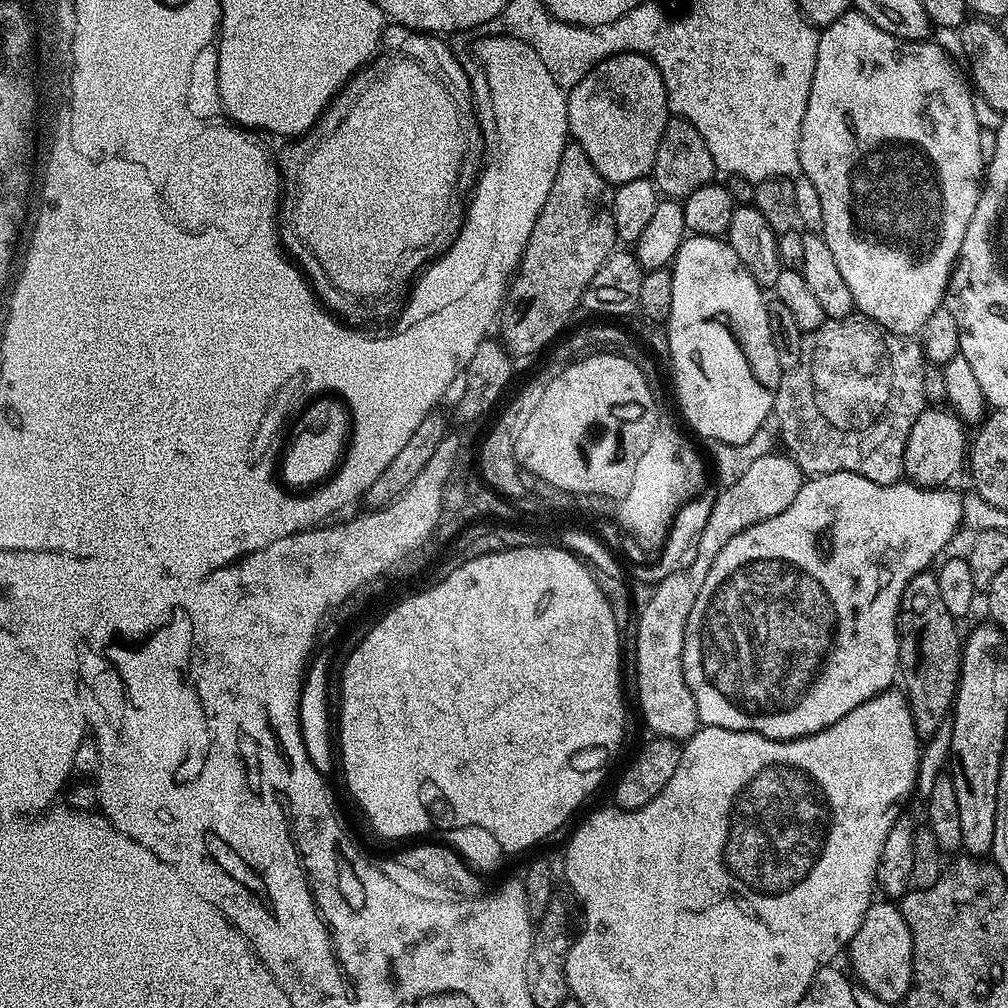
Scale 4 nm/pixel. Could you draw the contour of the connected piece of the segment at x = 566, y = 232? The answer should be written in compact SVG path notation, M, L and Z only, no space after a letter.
M569 142L562 150L562 162L558 162L558 174L554 174L550 198L546 198L546 206L542 206L542 214L538 214L534 230L530 230L526 250L510 281L504 307L498 317L499 339L513 357L532 356L544 347L547 349L561 335L559 332L567 326L568 319L575 314L576 308L578 312L581 307L584 292L590 286L594 274L598 274L608 255L617 251L618 239L612 213L613 193L608 181L598 174L598 170L594 170L594 162L586 158L586 150Z

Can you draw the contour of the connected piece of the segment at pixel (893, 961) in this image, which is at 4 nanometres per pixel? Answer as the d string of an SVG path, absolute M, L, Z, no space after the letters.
M873 902L866 910L862 926L858 926L858 934L854 934L847 946L846 957L852 963L851 975L858 981L859 987L896 1006L912 989L912 935L899 907L892 902L884 903L888 904Z

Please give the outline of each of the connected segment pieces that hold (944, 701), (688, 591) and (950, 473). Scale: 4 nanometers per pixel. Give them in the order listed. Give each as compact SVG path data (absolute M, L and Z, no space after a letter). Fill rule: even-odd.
M925 570L914 574L906 582L906 590L900 599L902 631L900 637L899 675L904 676L908 705L912 711L914 730L921 741L928 742L931 736L940 732L949 719L956 702L956 687L960 681L960 654L962 632L956 629L958 620L946 610L938 590L936 572ZM905 624L905 628L904 628ZM908 687L908 688L907 688Z
M773 454L755 460L738 482L716 492L716 501L697 540L693 560L680 572L662 578L651 589L652 597L645 602L644 609L641 612L639 609L634 657L636 696L640 699L640 712L649 730L657 737L686 742L701 727L694 694L690 694L690 686L686 686L686 674L682 670L682 650L686 638L686 618L690 618L698 590L702 590L702 582L706 582L706 574L710 574L710 566L714 566L718 550L722 550L734 534L766 518L774 518L774 514L782 514L782 510L794 502L805 479L806 474L799 464L787 454Z
M928 406L910 426L910 438L906 438L906 450L904 451L904 476L919 488L942 488L951 485L951 480L960 472L960 467L965 467L966 457L970 452L970 436L966 431L966 425L955 412L944 406Z

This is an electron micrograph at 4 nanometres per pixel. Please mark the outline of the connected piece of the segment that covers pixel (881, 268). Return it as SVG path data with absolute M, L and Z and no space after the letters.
M849 10L838 17L820 32L818 42L818 62L814 66L814 82L810 86L810 98L806 102L806 114L802 118L800 131L800 170L818 190L818 199L822 202L822 233L826 246L830 246L830 254L834 254L838 270L846 286L850 286L850 294L854 294L856 312L869 316L886 330L899 336L915 337L926 326L926 318L934 314L945 303L948 291L948 280L956 267L956 259L962 246L962 238L966 238L966 226L970 226L970 218L974 218L974 206L978 206L978 198L982 187L982 177L986 172L986 144L980 141L982 129L974 114L974 92L966 79L965 73L956 69L956 64L933 42L918 40L900 40L896 36L886 34L874 22L855 10Z

